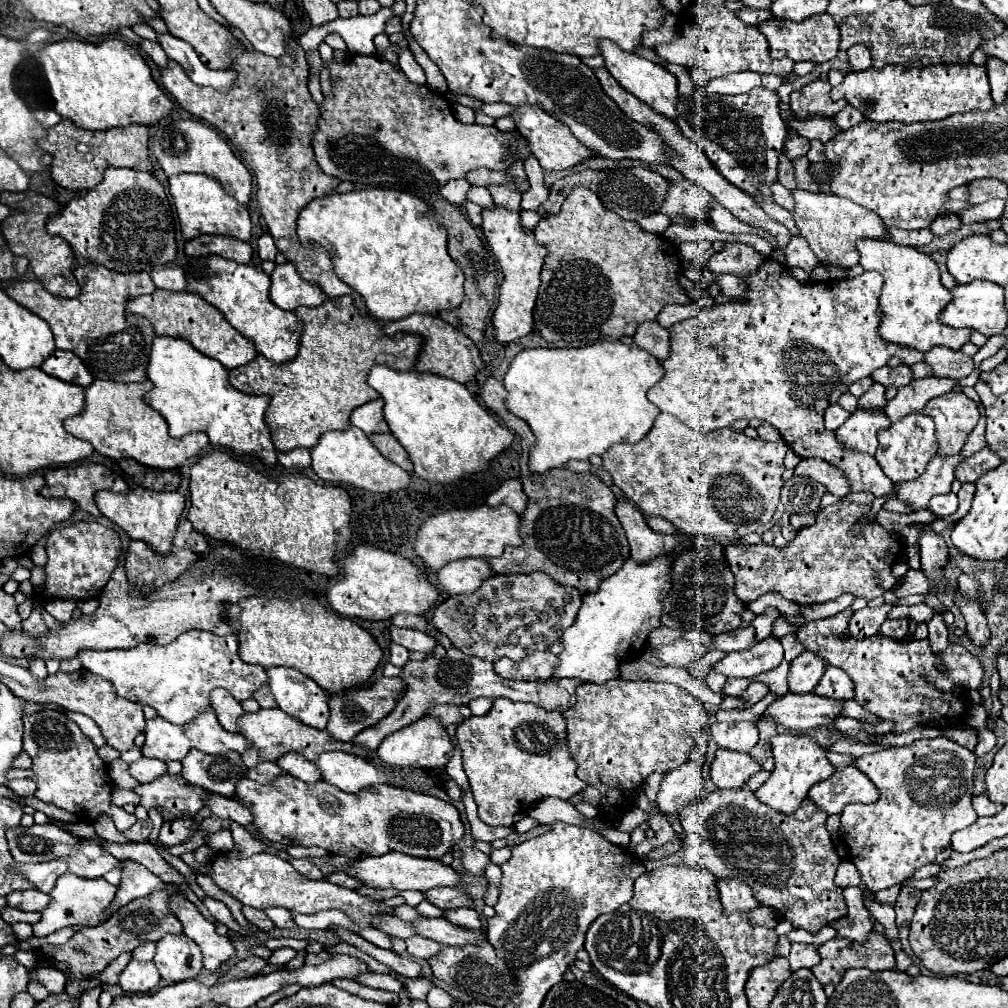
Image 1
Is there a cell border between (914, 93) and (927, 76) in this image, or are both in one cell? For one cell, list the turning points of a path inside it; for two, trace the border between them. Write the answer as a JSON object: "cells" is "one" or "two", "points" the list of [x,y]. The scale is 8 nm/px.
{"cells":"one","points":[[916,93]]}

